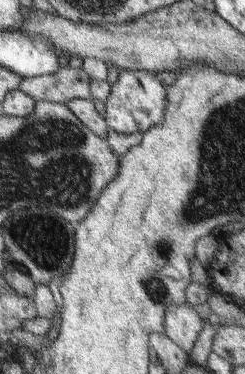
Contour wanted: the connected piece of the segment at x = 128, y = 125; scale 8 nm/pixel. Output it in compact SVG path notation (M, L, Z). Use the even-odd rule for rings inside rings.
M121 71L117 81L110 86L104 102L106 126L115 132L130 134L135 131L145 132L147 126L161 125L166 112L166 90L161 80L152 71Z

